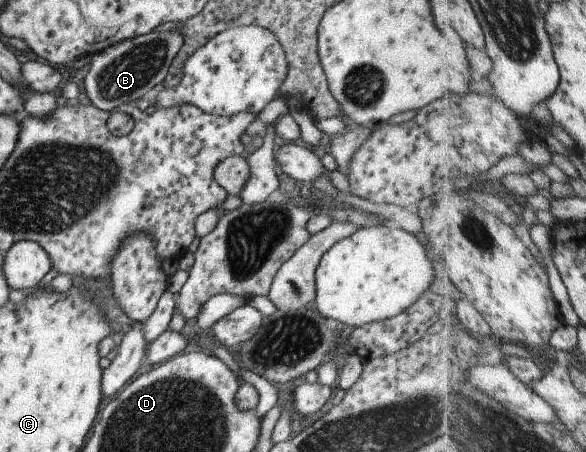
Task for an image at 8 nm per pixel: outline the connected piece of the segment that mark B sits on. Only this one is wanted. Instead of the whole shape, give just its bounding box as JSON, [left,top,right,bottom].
[85,31,181,112]

